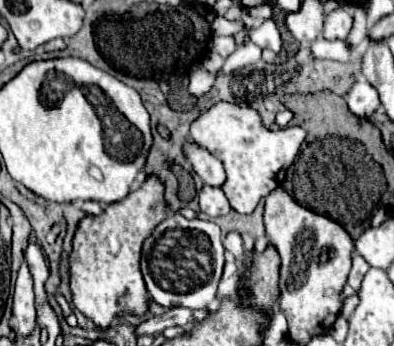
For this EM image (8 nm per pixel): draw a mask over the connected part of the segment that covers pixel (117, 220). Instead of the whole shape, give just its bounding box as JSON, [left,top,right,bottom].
[70,176,168,328]

